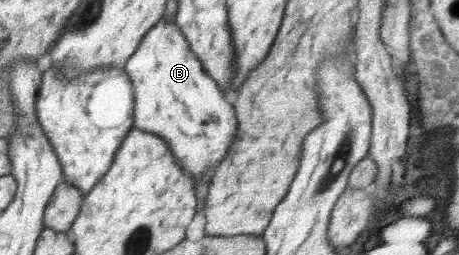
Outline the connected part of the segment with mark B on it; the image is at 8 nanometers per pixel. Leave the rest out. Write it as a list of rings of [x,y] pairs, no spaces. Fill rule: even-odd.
[[[175,17],[171,23],[161,18],[139,43],[137,51],[131,55],[123,68],[131,81],[134,93],[133,127],[139,131],[158,136],[171,149],[179,167],[191,175],[193,181],[199,181],[209,171],[214,171],[219,163],[227,157],[229,147],[238,136],[239,120],[235,116],[235,108],[226,101],[224,91],[204,71],[201,61],[190,51],[187,39],[183,37],[179,27],[175,25]]]

